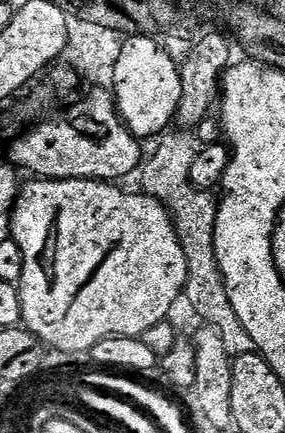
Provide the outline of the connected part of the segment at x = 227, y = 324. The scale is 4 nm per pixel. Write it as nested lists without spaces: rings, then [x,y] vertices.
[[[190,130],[167,131],[157,141],[158,149],[151,156],[149,153],[140,165],[140,188],[145,195],[155,196],[169,210],[170,219],[174,221],[174,229],[180,238],[184,258],[188,262],[185,303],[190,303],[195,314],[203,316],[202,320],[220,333],[231,354],[253,352],[255,347],[252,334],[248,334],[248,330],[244,330],[244,322],[236,318],[236,310],[228,298],[226,283],[216,258],[216,218],[219,201],[216,196],[214,200],[213,191],[205,192],[194,186],[190,177],[190,167],[192,162],[196,162],[200,147],[199,141],[194,141],[194,135]]]

